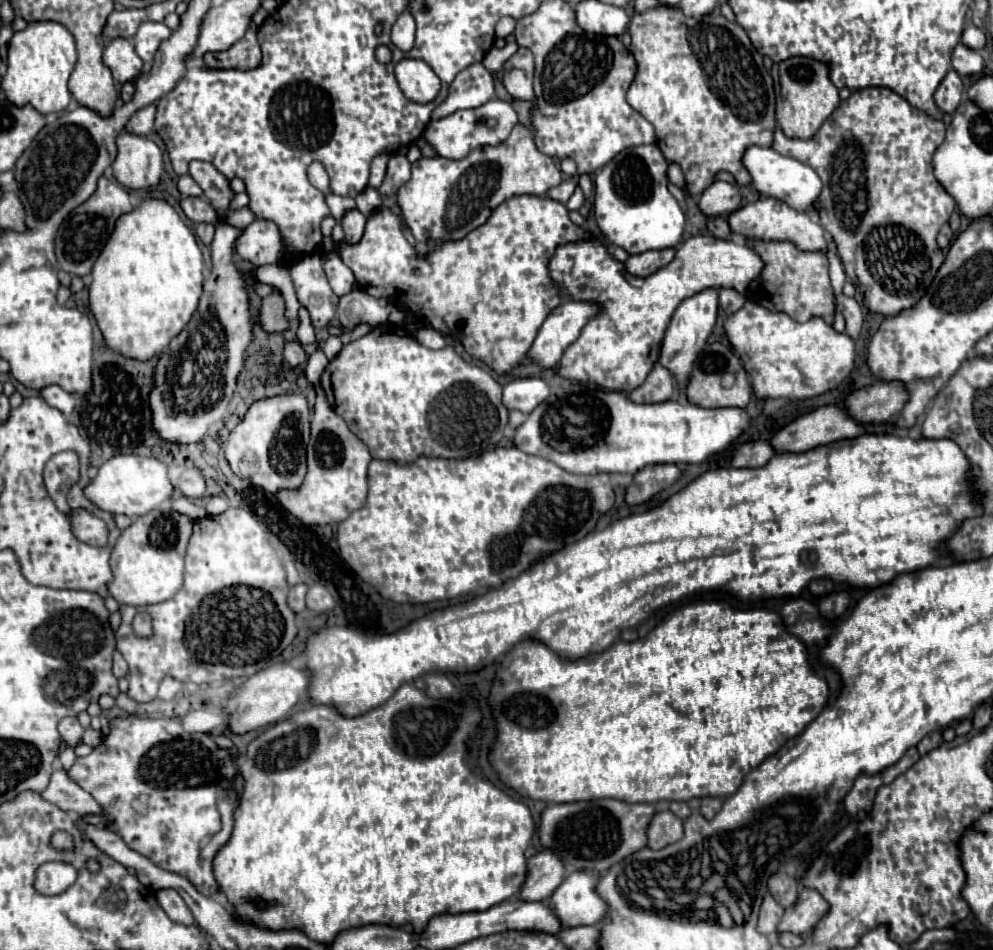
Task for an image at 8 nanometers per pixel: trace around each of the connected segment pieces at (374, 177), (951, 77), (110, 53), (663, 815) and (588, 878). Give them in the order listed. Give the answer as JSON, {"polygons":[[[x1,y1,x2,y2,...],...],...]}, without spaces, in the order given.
{"polygons":[[[377,154,373,160,371,160,371,178,369,178,369,184,373,188,379,188,383,176,385,176,385,168,387,168,387,160,389,160,389,154]],[[949,70,947,76,937,86,933,98,935,98,935,104,941,112,953,114,955,106,959,106,959,102,963,98,963,80,961,80,961,76,955,70]],[[113,38,103,52,103,64,111,68,117,82,131,82,141,74,143,60,137,56,131,40]],[[661,810,653,816,651,826,647,828,647,838,651,850,661,850,683,838,683,822,669,810]],[[575,870,557,886,557,890,555,890,555,894,551,894,549,902,551,902,551,906,555,906,555,914,559,914,559,918,563,918,563,926,567,926,567,928,593,926,605,918,607,904,595,894,595,884,597,884,597,874]]]}

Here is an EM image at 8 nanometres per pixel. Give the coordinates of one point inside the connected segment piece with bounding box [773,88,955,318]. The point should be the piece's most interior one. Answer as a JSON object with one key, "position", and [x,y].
{"position":[880,202]}

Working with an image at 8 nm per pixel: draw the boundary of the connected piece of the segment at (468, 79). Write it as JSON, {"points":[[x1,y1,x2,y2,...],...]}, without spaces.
{"points":[[471,64,467,70,461,70,455,80,449,86,449,96,445,102,441,102,431,118,439,120,455,110,461,108,475,108,483,102,491,100,495,94,494,75,483,64]]}

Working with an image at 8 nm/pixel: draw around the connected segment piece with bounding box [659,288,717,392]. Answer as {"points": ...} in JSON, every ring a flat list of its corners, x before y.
{"points":[[715,288,701,290,699,294,693,294,691,298,685,298,677,306,677,310,675,310,675,314,669,322,669,328,665,332,665,338,663,338,659,362,677,378,677,390,679,392,685,390,691,366,693,366,697,354,703,350,703,346,707,342,707,336,711,334,711,330,715,326,715,320,717,320,717,290]]}

